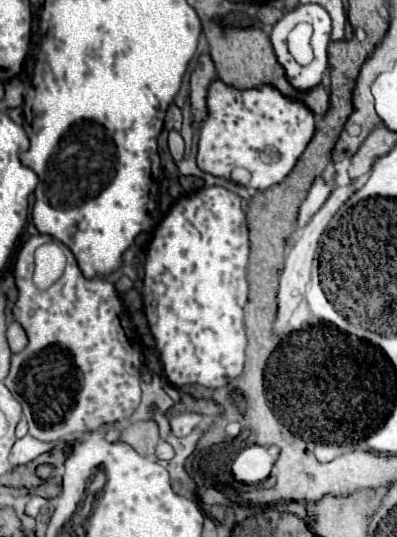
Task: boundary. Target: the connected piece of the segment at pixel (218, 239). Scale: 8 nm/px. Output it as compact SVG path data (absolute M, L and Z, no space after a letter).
M212 185L194 195L180 197L171 209L148 245L142 289L144 313L156 339L164 373L172 385L204 385L210 389L226 387L242 373L246 349L244 305L248 297L246 271L250 241L242 201L226 187Z

